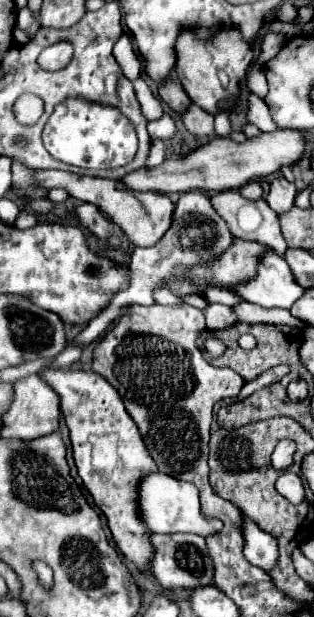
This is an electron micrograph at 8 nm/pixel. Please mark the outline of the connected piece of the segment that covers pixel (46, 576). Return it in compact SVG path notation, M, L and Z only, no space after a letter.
M32 561L32 569L38 575L38 583L48 591L50 587L54 587L54 579L52 579L52 569L44 563L44 561Z

